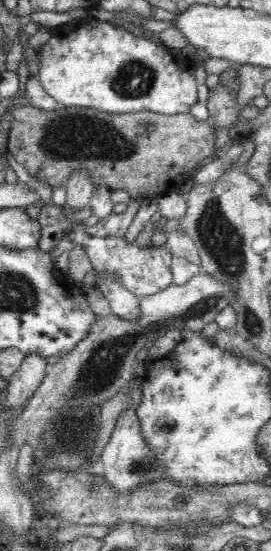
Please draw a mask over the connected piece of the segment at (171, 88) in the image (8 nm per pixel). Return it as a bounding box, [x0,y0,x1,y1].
[36,16,198,115]

